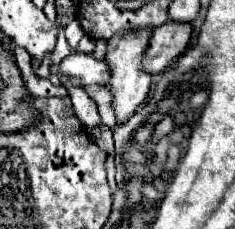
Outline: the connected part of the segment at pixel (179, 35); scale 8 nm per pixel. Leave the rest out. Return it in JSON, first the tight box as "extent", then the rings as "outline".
{"extent":[143,21,191,75],"outline":[[[167,21],[165,25],[153,29],[149,47],[143,55],[143,69],[149,75],[161,75],[165,69],[173,65],[173,59],[185,53],[187,43],[191,37],[189,23],[173,23]]]}

